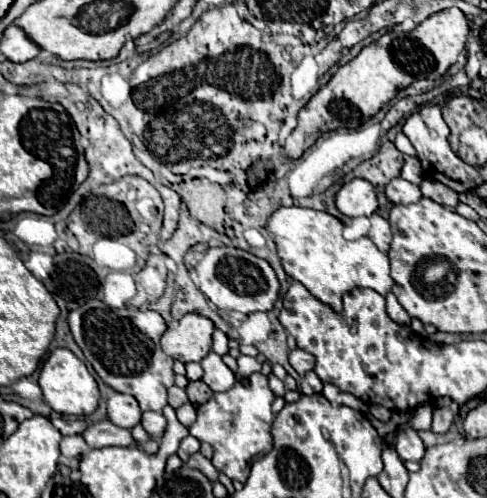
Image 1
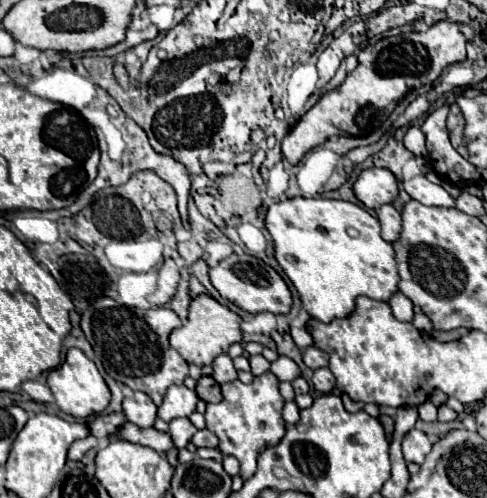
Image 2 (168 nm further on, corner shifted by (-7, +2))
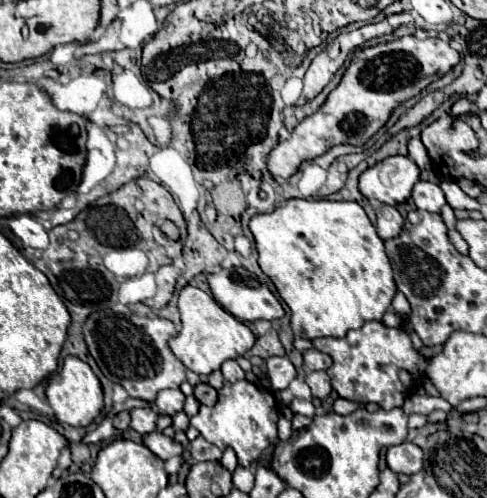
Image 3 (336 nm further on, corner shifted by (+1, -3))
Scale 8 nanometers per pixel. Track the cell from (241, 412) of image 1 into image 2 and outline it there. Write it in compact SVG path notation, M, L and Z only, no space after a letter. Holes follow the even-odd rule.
M272 372L256 376L252 384L242 384L240 380L222 384L222 402L208 404L206 408L206 428L214 432L220 440L218 448L224 456L234 456L240 462L240 476L248 480L256 472L256 458L274 442L282 440L286 422L282 420L284 398L278 392L280 380Z

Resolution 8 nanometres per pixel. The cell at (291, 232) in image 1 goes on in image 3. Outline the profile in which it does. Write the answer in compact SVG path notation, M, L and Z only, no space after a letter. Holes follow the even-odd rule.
M288 199L284 207L278 207L272 213L264 213L264 215L254 215L250 221L250 231L254 235L256 241L256 249L258 249L258 265L260 269L270 277L270 281L274 283L278 295L282 297L282 301L290 307L292 317L290 317L290 325L296 337L304 337L304 339L316 339L316 337L344 337L350 329L360 329L366 321L380 321L382 315L392 307L392 299L396 295L396 283L392 277L392 265L390 259L384 251L384 243L376 233L376 227L370 223L366 211L354 203L354 201L328 201L328 199Z

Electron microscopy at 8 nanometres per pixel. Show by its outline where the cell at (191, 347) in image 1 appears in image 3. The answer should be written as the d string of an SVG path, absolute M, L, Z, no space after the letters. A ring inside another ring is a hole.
M186 285L180 291L178 309L180 309L180 317L182 317L182 329L176 337L170 339L170 349L194 373L210 375L212 371L218 371L224 361L238 359L256 341L254 333L242 321L238 321L228 311L224 311L214 301L212 295L208 295L206 291L202 291L198 287Z

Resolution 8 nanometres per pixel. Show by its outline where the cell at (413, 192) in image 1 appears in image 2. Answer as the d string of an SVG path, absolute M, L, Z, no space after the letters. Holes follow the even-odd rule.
M416 176L416 178L402 182L402 188L406 190L410 198L418 200L424 206L444 206L444 208L456 206L454 198L442 186L428 182L424 176Z

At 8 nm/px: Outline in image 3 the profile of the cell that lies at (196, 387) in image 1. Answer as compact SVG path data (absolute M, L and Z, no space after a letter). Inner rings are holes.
M198 383L198 385L194 387L194 395L196 395L196 399L198 399L202 405L216 405L216 401L218 401L216 389L210 387L210 385L206 385L206 383Z

